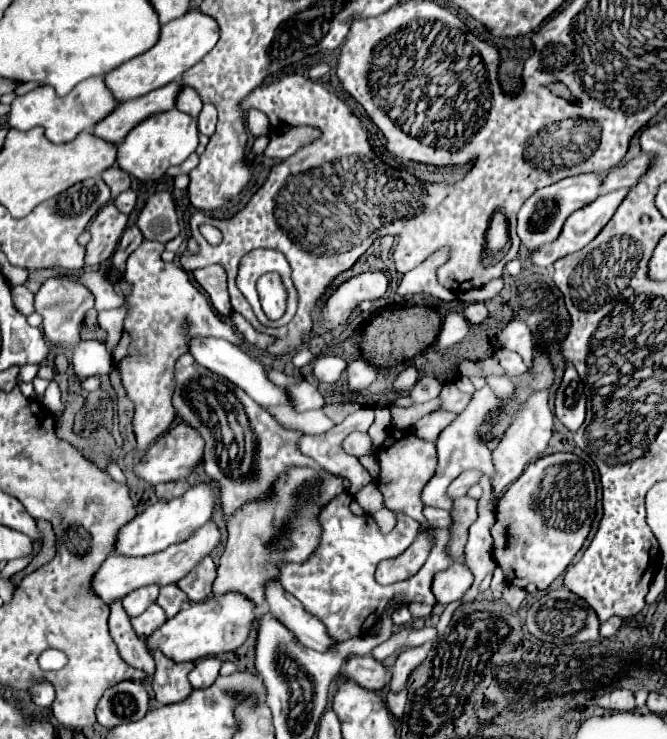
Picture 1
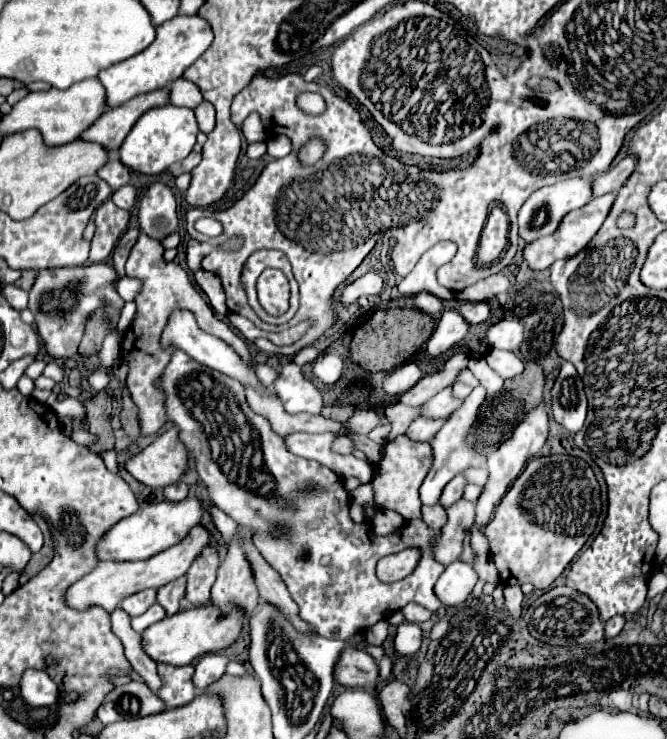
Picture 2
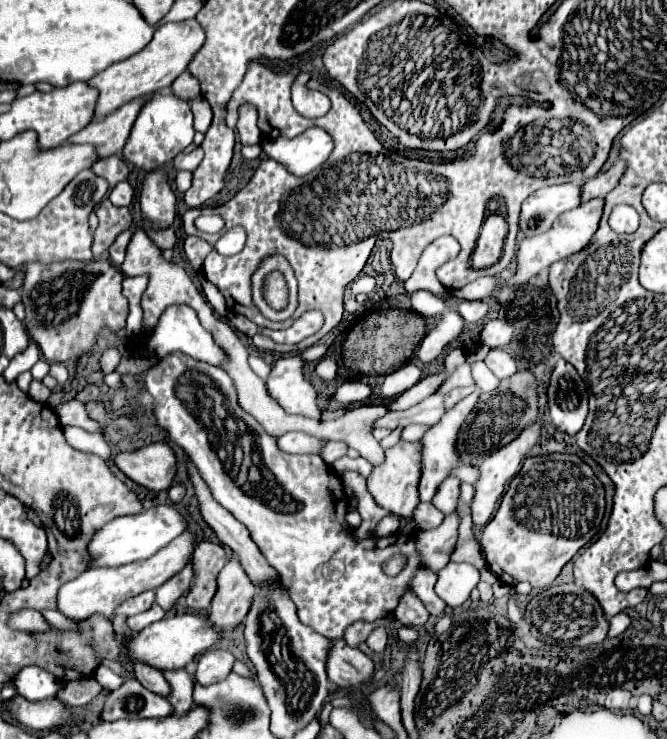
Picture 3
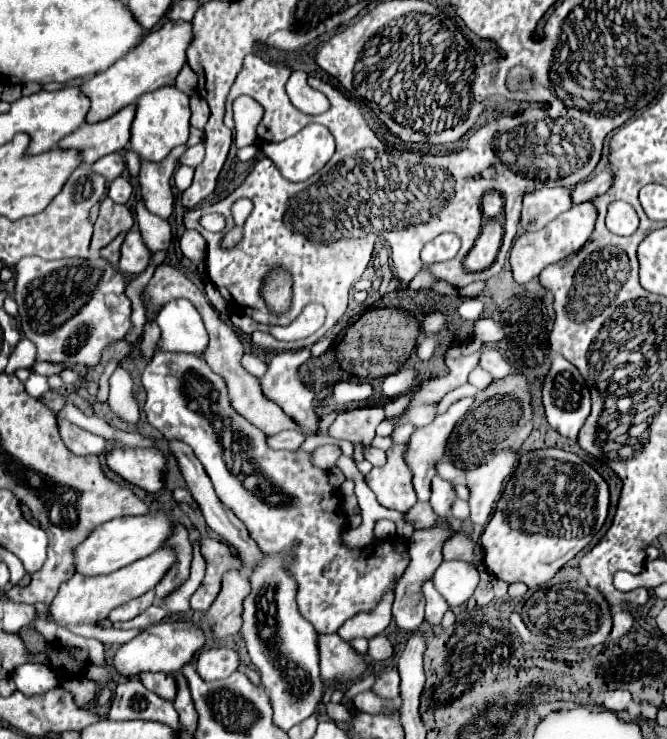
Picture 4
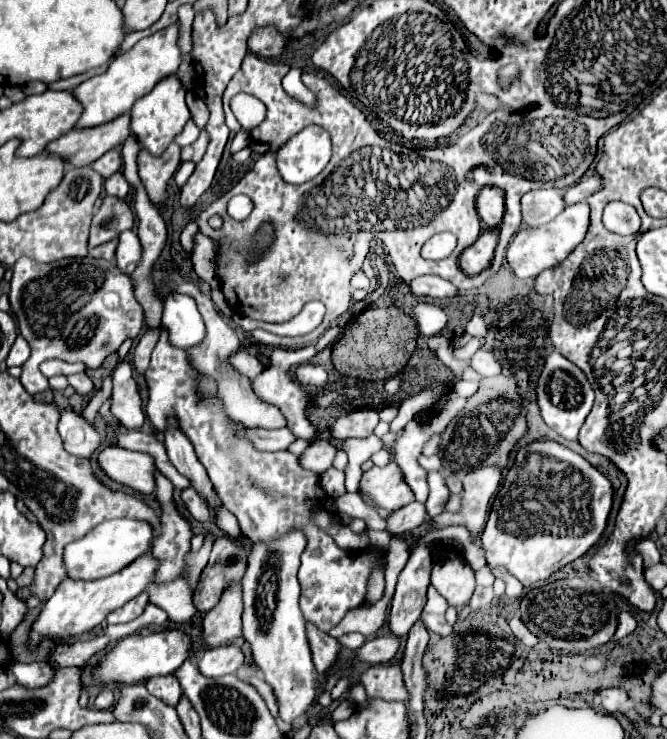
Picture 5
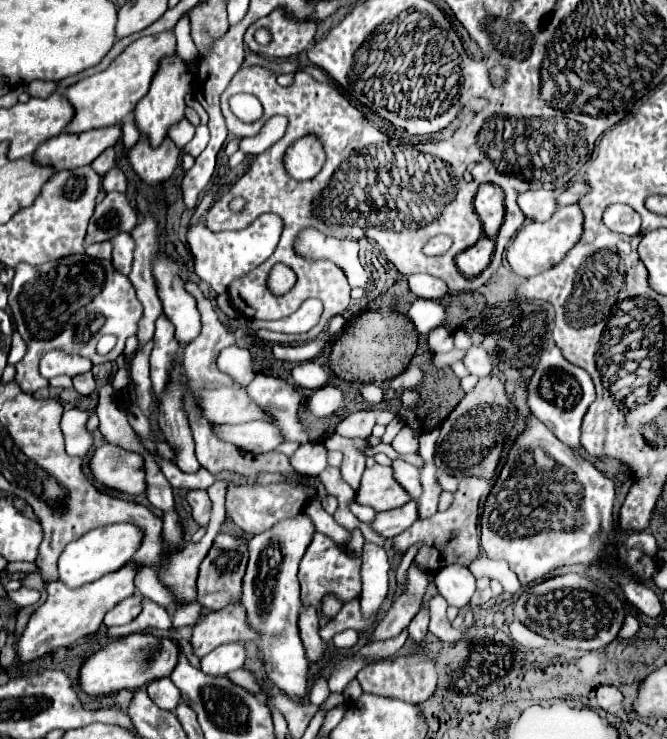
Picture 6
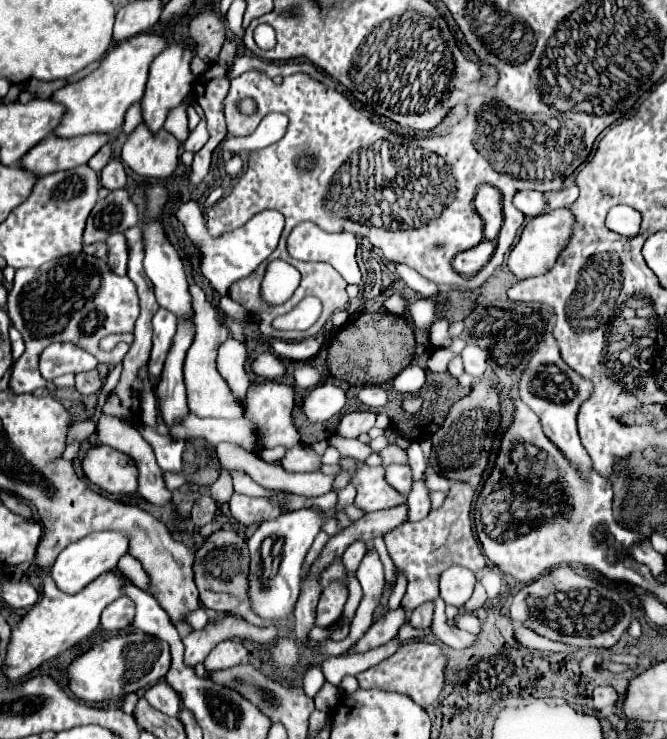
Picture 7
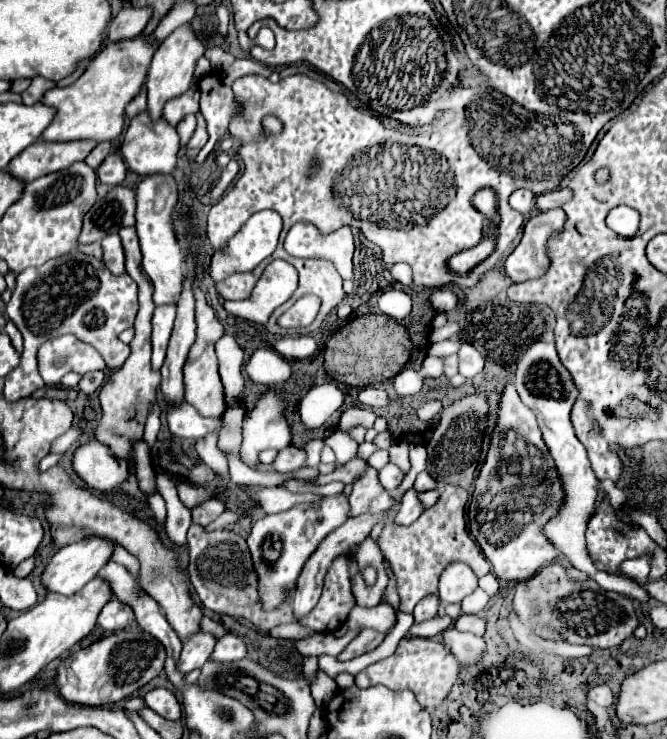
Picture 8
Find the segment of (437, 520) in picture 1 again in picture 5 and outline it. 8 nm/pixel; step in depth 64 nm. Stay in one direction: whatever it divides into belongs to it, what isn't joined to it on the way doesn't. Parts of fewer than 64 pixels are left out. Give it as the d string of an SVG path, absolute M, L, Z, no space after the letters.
M412 502L406 508L396 510L390 518L388 518L388 532L392 536L402 536L402 534L410 534L412 530L424 526L426 522L430 522L426 506L422 502Z

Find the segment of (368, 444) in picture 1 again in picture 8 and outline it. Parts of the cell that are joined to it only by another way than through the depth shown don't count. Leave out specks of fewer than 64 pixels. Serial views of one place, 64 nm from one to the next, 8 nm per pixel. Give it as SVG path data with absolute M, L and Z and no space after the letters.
M288 446L284 450L280 450L280 454L276 456L274 460L274 468L282 474L292 474L292 472L298 472L302 470L306 464L304 464L306 456L304 456L304 450L302 448L296 448L296 446Z

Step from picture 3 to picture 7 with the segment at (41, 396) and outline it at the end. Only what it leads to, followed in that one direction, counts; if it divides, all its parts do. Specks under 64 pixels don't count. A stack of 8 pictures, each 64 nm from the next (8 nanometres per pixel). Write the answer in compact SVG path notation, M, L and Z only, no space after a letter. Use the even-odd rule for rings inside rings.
M70 254L48 262L42 272L44 282L40 282L38 276L32 276L32 272L26 268L16 270L14 284L8 294L8 316L26 344L26 352L12 366L10 388L16 394L30 394L48 384L38 372L38 356L56 340L72 342L86 352L92 352L98 362L108 366L118 364L128 352L128 344L118 342L114 350L102 352L98 342L108 334L134 332L134 322L140 316L136 286L132 280L128 280L128 276L116 276L112 268L108 268L106 260L96 260L96 256L88 254ZM40 288L44 288L42 294Z

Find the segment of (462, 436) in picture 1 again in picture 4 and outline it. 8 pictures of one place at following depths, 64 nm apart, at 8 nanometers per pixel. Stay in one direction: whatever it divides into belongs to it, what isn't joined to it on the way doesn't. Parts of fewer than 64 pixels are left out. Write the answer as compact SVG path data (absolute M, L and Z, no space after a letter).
M462 398L458 402L454 402L444 414L440 414L432 424L424 426L424 428L416 428L416 432L412 434L410 442L408 442L408 452L406 452L406 460L408 466L412 468L414 474L414 490L418 494L420 502L428 502L430 500L430 490L432 490L432 478L438 474L438 462L448 460L446 456L446 446L448 446L448 436L452 432L452 428L460 422L462 416L466 416L466 412L470 410L474 398Z

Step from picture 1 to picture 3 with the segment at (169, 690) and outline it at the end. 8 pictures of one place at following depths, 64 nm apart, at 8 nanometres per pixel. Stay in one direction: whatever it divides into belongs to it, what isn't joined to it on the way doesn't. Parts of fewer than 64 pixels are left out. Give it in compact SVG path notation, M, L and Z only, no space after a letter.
M172 670L172 672L162 672L168 684L172 684L172 694L168 694L168 702L172 704L176 714L186 714L188 708L194 706L192 700L192 688L194 688L194 676L186 670Z

